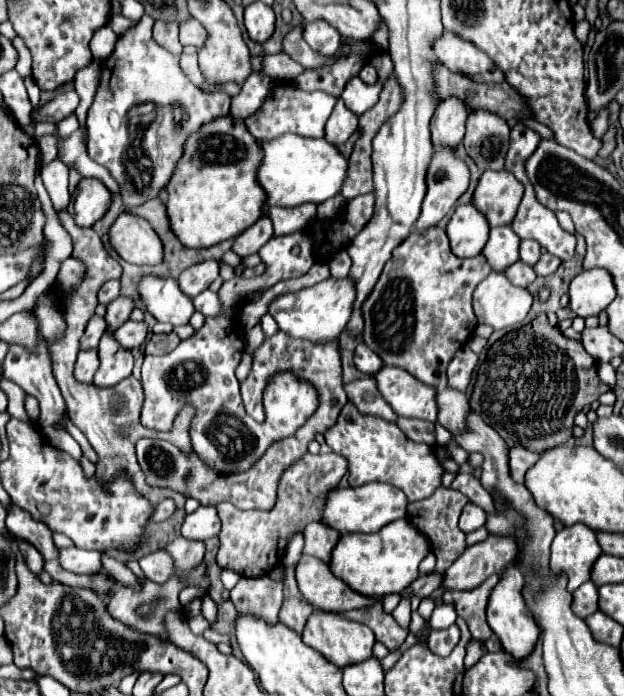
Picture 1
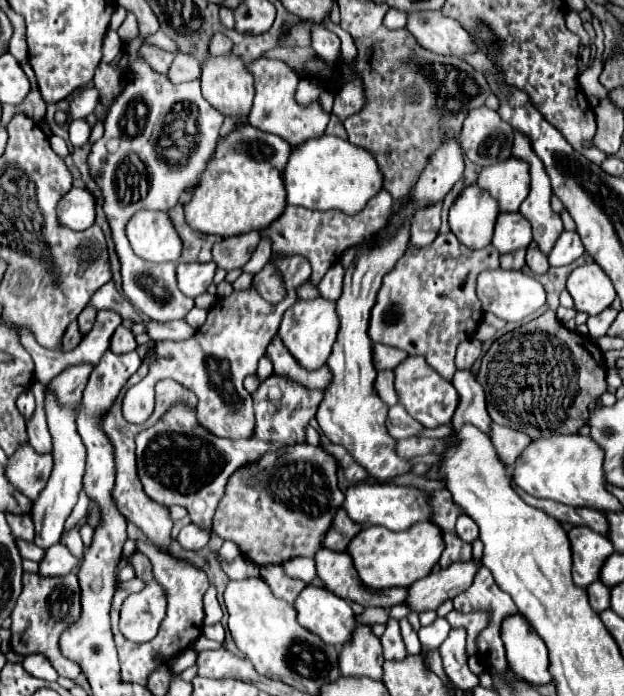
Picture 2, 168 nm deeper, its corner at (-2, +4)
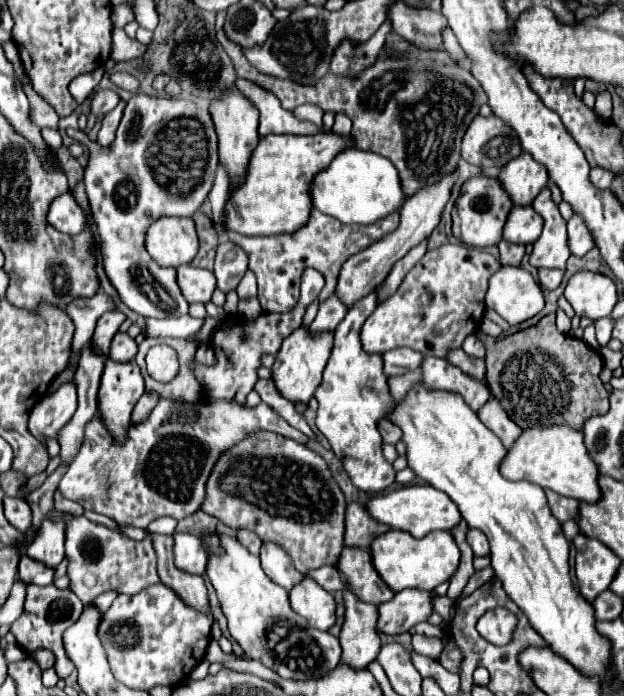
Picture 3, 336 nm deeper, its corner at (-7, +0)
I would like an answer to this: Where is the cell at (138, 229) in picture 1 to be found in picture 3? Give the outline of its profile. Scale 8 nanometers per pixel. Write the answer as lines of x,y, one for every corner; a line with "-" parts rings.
160,217
146,231
146,249
162,267
180,267
198,253
198,237
190,217

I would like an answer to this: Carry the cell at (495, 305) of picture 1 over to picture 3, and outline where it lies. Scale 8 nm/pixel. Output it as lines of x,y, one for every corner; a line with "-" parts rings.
500,267
488,281
486,307
494,309
511,326
532,319
544,305
540,285
522,267

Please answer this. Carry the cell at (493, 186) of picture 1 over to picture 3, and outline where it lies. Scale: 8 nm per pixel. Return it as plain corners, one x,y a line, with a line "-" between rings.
522,153
520,157
508,161
508,165
502,167
498,181
502,183
504,191
512,197
514,205
526,207
546,187
548,171
544,165
536,163
532,155

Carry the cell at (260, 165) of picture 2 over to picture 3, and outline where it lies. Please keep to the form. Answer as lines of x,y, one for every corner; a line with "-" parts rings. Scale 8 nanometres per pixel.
318,133
308,137
298,135
268,135
262,137
252,153
252,161
248,161
248,173
240,185
234,185
226,207
224,207
224,229
234,229
240,235
278,235
278,233
292,233
300,229
310,215
312,201
310,201
310,183
314,175
324,169
332,157
336,157
344,147
350,147
352,141
348,137
340,137
336,133

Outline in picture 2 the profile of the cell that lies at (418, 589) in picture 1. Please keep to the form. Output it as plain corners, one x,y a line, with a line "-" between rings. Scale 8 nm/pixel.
321,549
315,555
315,563
321,581
331,593
363,607
393,607
403,603
403,593
407,593
407,589
371,589
363,585
347,551
335,553
331,549

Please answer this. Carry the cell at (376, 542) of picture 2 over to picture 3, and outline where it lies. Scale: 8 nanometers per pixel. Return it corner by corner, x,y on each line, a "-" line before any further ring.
390,529
372,541
370,555
378,575
394,593
406,587
434,591
440,583
450,579
460,559
460,551
448,531
436,531
436,533
428,533
422,539
416,539
410,533

